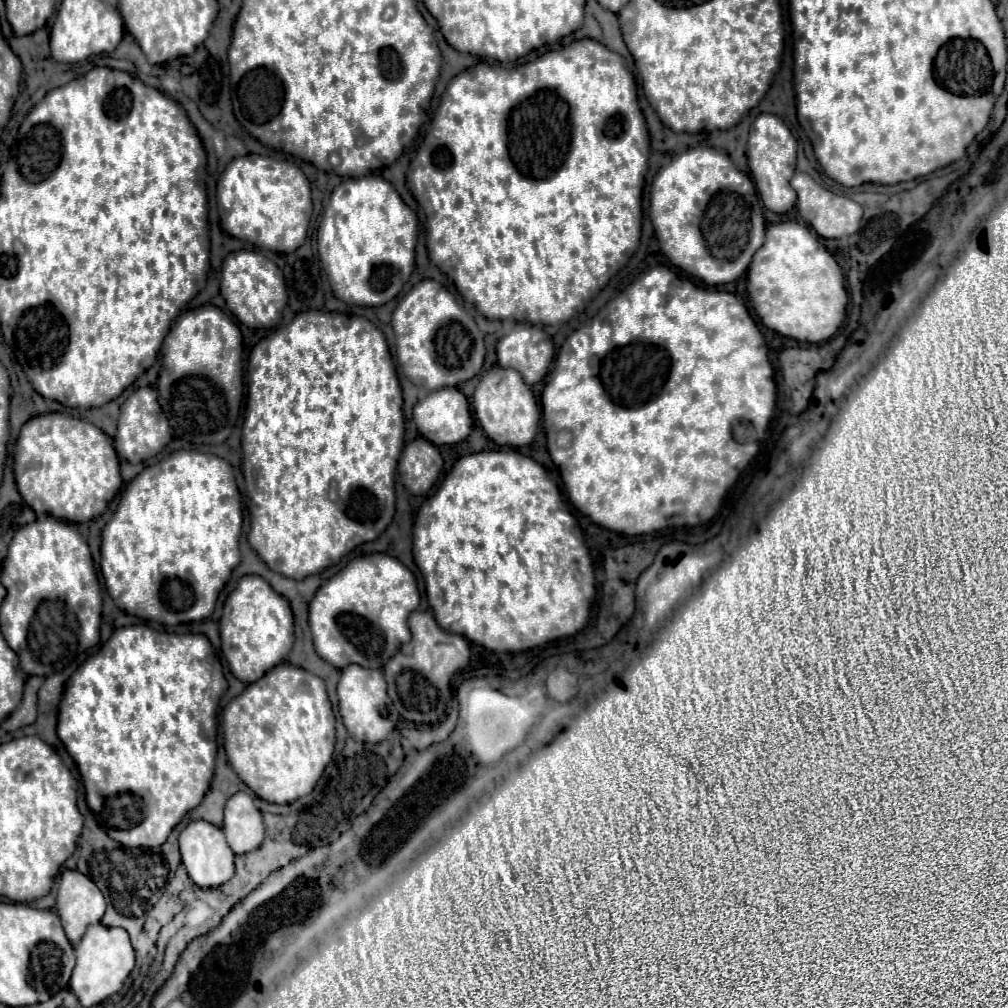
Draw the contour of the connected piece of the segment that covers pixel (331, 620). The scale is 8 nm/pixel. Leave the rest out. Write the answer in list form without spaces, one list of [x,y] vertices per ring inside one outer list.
[[[373,553],[351,561],[343,571],[321,585],[309,603],[309,627],[315,643],[315,651],[321,659],[337,669],[345,665],[365,665],[369,669],[383,669],[389,657],[397,653],[403,643],[411,641],[411,631],[407,625],[409,615],[419,607],[419,589],[413,573],[395,557],[385,553]]]

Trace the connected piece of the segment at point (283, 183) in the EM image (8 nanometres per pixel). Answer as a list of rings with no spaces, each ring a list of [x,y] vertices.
[[[249,153],[243,157],[235,157],[223,171],[217,183],[217,209],[219,209],[221,227],[229,235],[243,241],[251,241],[259,249],[271,249],[275,253],[293,253],[297,247],[303,245],[307,237],[307,227],[309,227],[311,211],[313,211],[311,187],[305,173],[297,165],[287,160]]]

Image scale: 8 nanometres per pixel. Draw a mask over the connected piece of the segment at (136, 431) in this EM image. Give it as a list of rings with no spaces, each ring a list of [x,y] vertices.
[[[141,387],[137,389],[121,407],[117,435],[115,435],[115,451],[121,459],[129,463],[141,463],[149,457],[155,457],[167,443],[171,441],[171,429],[161,405],[157,401],[157,389]]]

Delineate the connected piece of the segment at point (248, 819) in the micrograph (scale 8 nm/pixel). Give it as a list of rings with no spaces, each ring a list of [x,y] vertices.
[[[239,791],[227,801],[223,833],[227,837],[229,847],[237,855],[255,851],[263,843],[263,817],[247,793]]]

